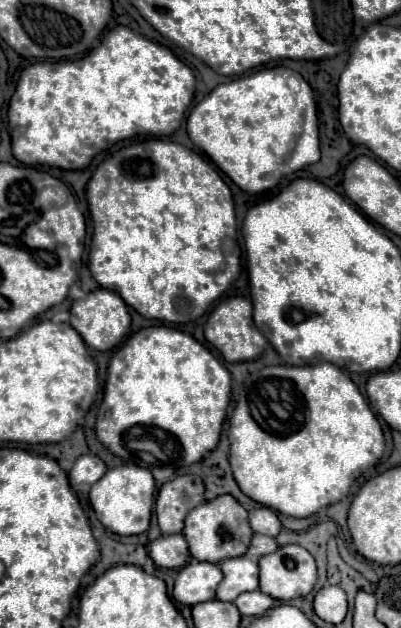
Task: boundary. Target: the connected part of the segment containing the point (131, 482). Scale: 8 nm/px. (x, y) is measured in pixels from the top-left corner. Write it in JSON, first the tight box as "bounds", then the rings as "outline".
{"bounds":[89,464,155,536],"outline":[[[123,464],[123,466],[107,470],[105,476],[101,480],[97,480],[97,484],[93,484],[91,492],[89,492],[89,500],[91,500],[91,506],[93,506],[99,522],[107,530],[121,534],[121,536],[141,534],[149,528],[153,496],[155,496],[153,474],[137,464]]]}

